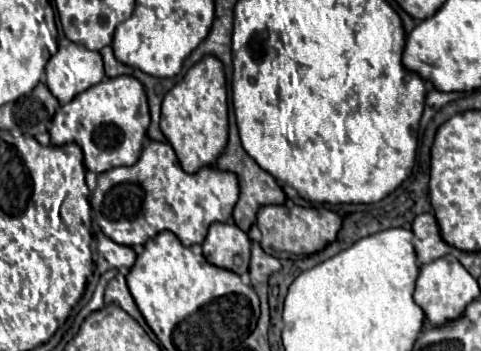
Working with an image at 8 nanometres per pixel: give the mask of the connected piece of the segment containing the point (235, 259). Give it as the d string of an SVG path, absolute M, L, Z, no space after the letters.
M214 223L202 243L206 261L232 273L246 273L250 265L250 239L234 223Z

